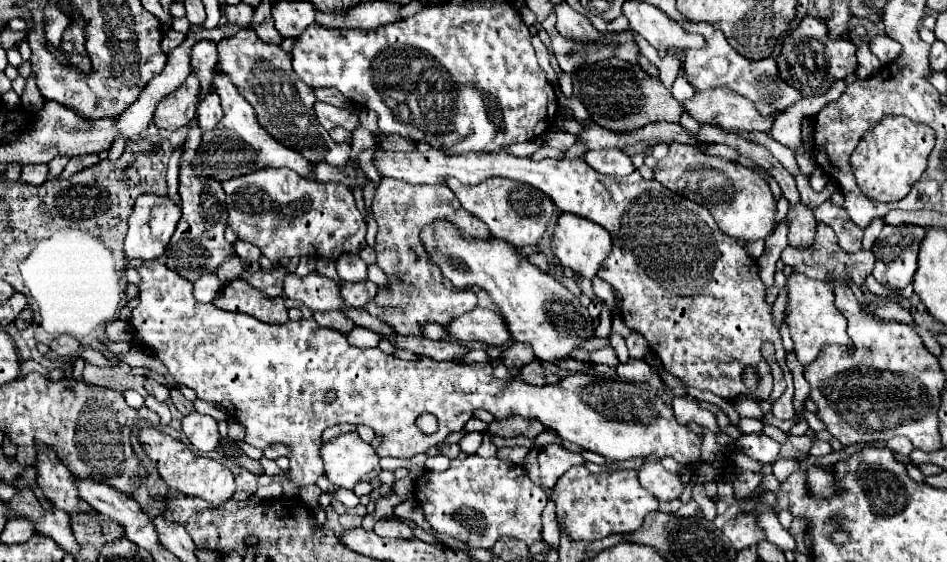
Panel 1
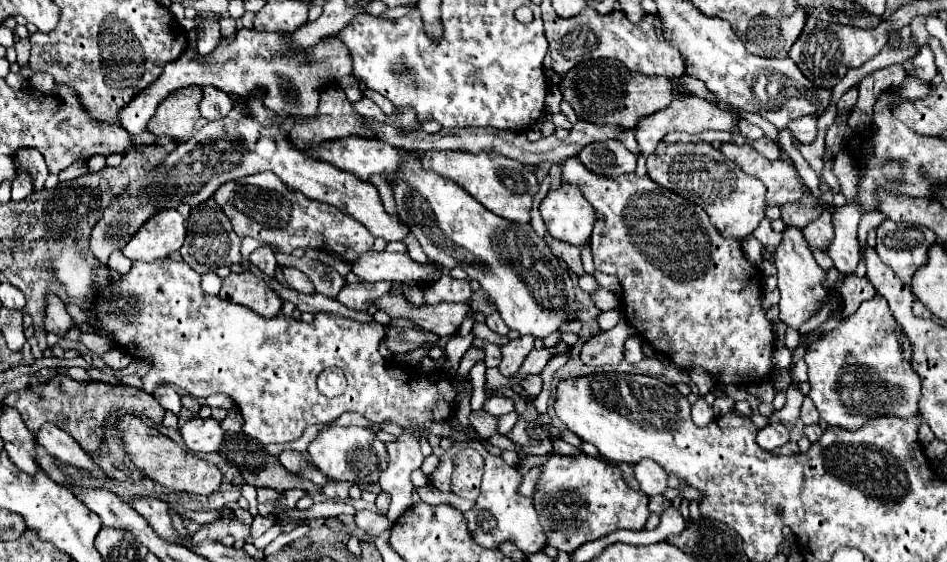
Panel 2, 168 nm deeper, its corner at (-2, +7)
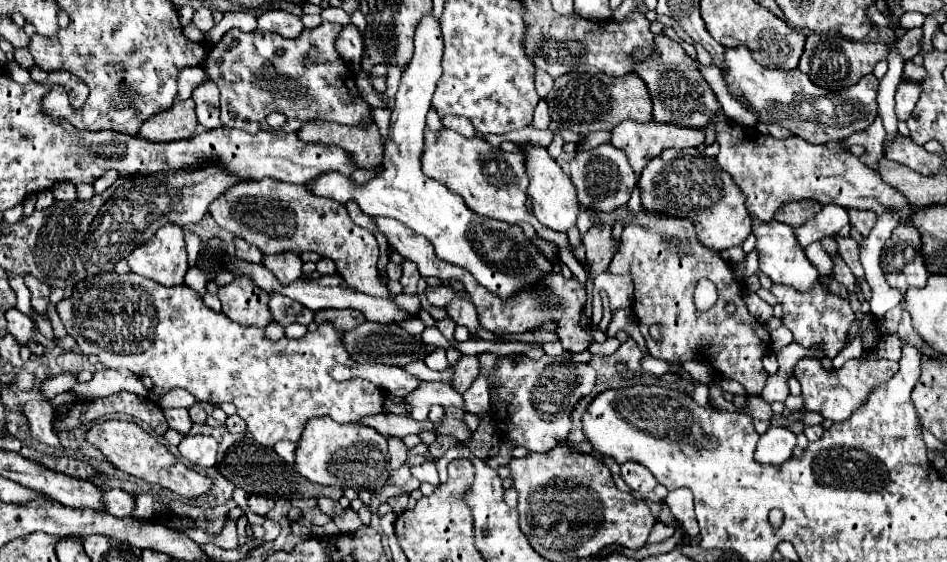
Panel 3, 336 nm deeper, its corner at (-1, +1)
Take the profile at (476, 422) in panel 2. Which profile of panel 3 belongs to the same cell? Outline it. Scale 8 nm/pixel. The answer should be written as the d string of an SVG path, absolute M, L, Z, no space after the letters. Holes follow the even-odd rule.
M445 407L445 419L437 427L437 433L447 433L461 441L465 441L469 435L473 435L469 431L469 427L465 425L465 411L457 409L457 407Z

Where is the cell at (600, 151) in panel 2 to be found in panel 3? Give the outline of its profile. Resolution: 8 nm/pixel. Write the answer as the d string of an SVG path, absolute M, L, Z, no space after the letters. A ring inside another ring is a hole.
M609 143L599 145L591 151L579 151L571 161L571 181L577 187L579 203L597 211L613 211L615 207L629 201L631 191L637 183L637 175L627 163L627 155Z

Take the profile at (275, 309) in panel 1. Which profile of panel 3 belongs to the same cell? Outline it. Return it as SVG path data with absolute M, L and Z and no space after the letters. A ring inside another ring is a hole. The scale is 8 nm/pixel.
M233 279L229 285L219 287L217 297L221 299L223 313L235 323L241 325L255 325L255 327L267 327L271 319L271 311L267 307L269 295L263 295L251 279Z

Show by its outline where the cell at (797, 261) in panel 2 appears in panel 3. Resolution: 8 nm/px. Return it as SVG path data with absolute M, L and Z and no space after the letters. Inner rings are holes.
M753 219L753 233L757 237L757 251L759 251L759 269L769 275L773 279L773 283L777 285L789 285L795 287L797 291L809 291L811 287L815 287L815 283L819 281L819 273L817 269L809 263L803 247L799 247L799 241L795 239L795 231L793 227L779 223L779 221L759 221Z

